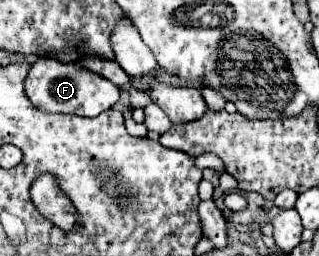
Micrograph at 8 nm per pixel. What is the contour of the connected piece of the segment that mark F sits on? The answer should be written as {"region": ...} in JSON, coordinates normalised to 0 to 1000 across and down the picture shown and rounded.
{"region":[[[119,227],[94,266],[94,289],[75,320],[82,375],[94,398],[138,438],[201,438],[201,445],[251,445],[251,453],[307,453],[326,430],[345,430],[376,375],[370,336],[345,313],[295,289],[251,250],[188,250],[169,227]]]}

